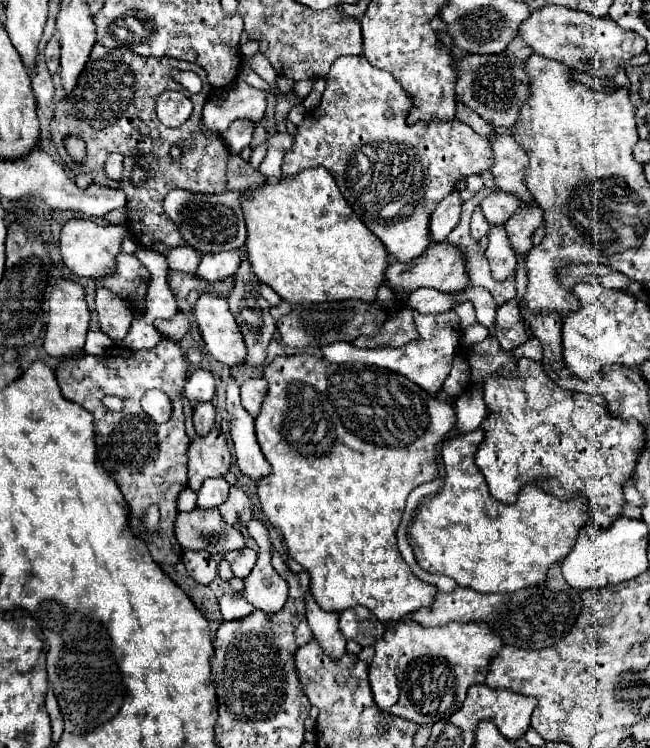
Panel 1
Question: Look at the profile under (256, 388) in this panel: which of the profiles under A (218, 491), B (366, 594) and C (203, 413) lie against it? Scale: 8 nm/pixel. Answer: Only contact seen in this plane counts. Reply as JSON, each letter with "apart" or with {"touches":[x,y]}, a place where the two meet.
{"A":"apart","B":{"touches":[264,396]},"C":"apart"}

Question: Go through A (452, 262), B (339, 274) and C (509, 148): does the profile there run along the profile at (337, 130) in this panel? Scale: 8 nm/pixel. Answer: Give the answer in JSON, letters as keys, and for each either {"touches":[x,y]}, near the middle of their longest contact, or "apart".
{"A":{"touches":[412,259]},"B":{"touches":[346,202]},"C":{"touches":[490,152]}}

